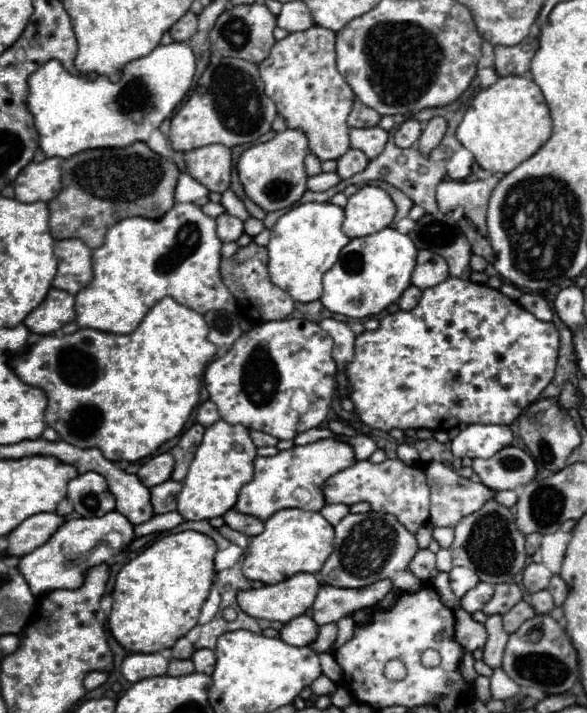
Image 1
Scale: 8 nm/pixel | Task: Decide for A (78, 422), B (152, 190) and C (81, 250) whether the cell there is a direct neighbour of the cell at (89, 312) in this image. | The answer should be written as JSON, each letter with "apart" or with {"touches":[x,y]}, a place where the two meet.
{"A":{"touches":[143,317]},"B":{"touches":[130,217]},"C":{"touches":[92,274]}}

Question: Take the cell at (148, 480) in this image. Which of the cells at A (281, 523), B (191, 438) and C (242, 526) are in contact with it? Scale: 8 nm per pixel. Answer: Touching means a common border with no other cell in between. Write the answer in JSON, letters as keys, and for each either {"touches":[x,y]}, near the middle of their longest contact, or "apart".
{"A":"apart","B":{"touches":[173,462]},"C":"apart"}

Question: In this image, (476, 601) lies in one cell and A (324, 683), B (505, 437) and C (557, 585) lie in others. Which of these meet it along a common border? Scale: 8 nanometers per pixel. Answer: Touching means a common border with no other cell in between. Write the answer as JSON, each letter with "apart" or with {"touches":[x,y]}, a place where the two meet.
{"A":"apart","B":"apart","C":"apart"}

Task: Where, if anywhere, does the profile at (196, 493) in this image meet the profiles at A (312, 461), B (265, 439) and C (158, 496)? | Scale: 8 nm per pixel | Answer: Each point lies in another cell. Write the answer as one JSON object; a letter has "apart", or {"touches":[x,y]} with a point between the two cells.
{"A":{"touches":[246,483]},"B":{"touches":[252,439]},"C":{"touches":[177,495]}}

